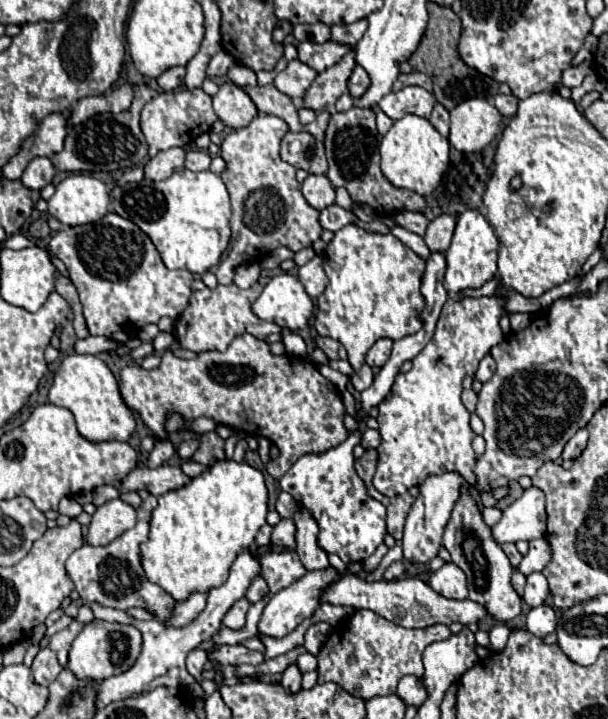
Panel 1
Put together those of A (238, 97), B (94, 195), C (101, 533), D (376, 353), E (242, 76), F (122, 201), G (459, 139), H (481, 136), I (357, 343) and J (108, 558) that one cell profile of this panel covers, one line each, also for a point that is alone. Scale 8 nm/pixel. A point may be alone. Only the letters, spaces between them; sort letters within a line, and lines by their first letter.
A
B
C
D
E
F
G H
I
J

